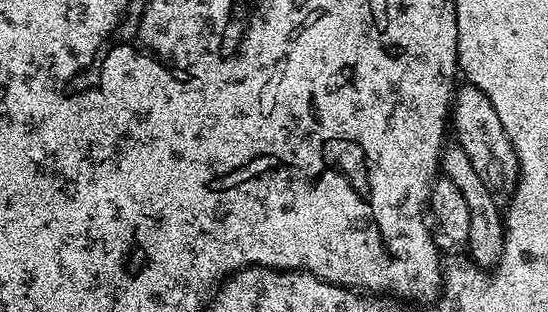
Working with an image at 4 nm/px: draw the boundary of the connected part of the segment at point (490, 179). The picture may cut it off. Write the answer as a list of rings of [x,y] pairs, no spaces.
[[[462,85],[455,90],[452,96],[452,131],[458,134],[457,146],[468,153],[468,161],[472,161],[472,169],[476,169],[480,181],[484,181],[496,197],[509,196],[518,186],[518,158],[512,141],[508,141],[508,133],[504,133],[504,125],[500,125],[500,117],[496,117],[496,111],[492,109],[492,101],[484,97],[480,88]]]

